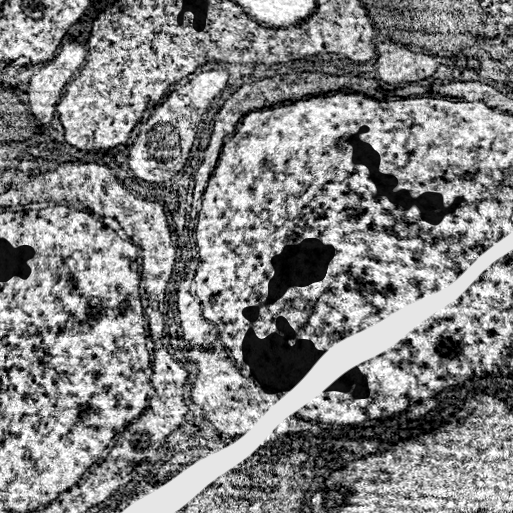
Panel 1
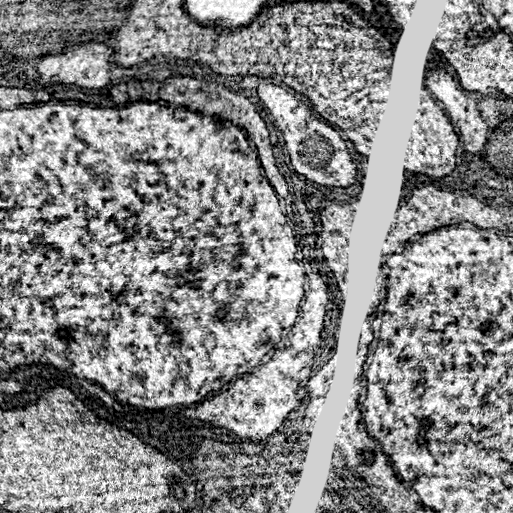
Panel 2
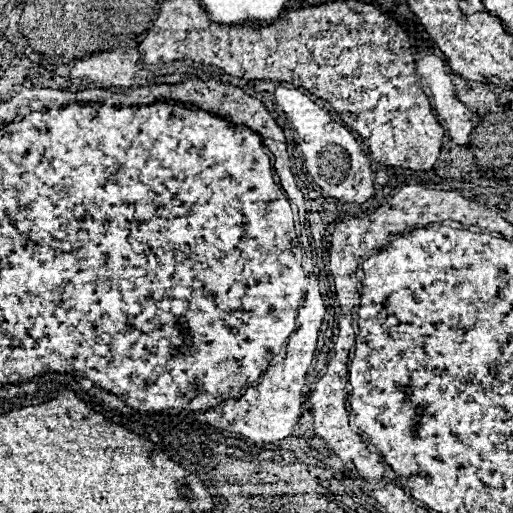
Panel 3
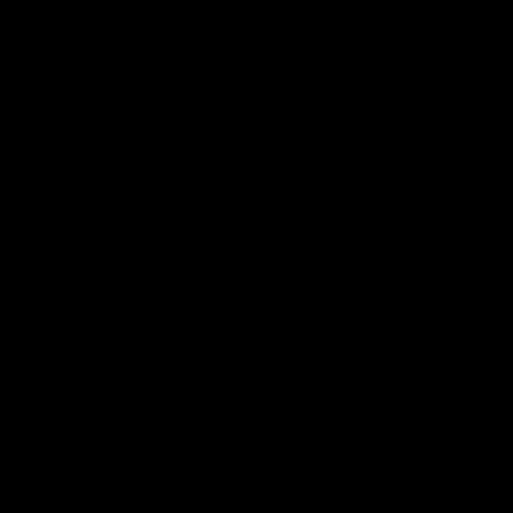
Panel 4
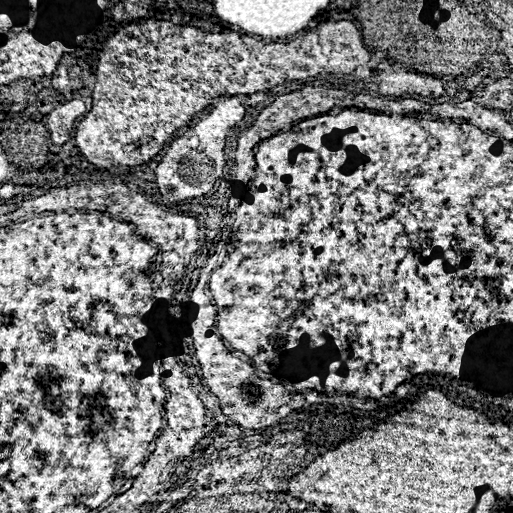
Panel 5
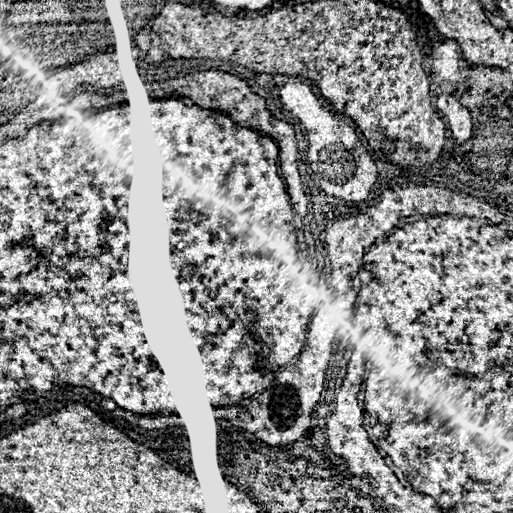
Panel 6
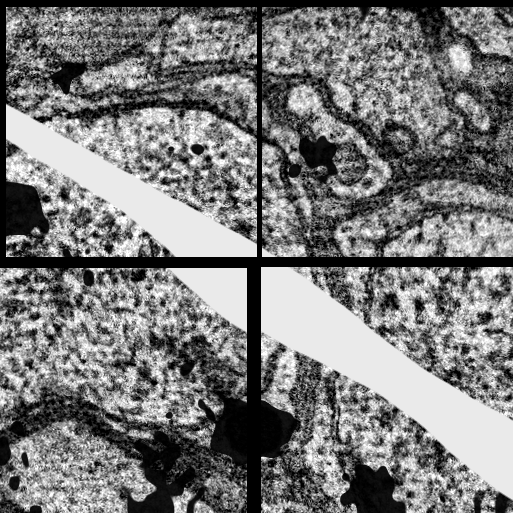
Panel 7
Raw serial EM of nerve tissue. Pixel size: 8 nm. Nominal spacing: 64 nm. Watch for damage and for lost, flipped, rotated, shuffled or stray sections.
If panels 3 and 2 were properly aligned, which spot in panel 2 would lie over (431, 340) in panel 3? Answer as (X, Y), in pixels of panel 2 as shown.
(455, 338)

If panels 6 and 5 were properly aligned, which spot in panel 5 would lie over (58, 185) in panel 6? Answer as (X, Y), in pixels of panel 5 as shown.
(444, 176)

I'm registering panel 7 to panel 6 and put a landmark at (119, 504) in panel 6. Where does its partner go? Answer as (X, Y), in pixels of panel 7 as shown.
(108, 512)

